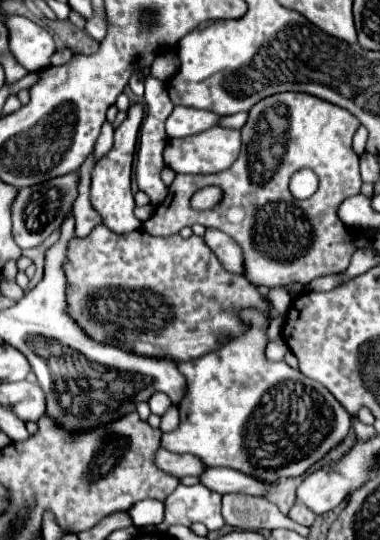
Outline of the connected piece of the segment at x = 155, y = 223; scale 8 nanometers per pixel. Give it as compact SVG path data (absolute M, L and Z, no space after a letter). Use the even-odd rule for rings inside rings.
M276 93L262 101L258 101L248 111L248 121L242 127L242 149L238 159L228 167L226 171L214 173L214 175L176 175L174 183L168 187L168 197L156 207L156 213L144 223L144 229L150 235L168 237L174 235L182 227L192 227L194 223L200 223L204 227L220 229L228 233L244 251L244 267L246 267L246 279L254 285L266 285L266 287L280 287L288 283L310 283L316 277L322 275L336 275L342 273L348 263L350 255L354 253L352 243L348 241L350 231L340 223L336 211L338 205L350 197L360 193L360 171L358 171L358 155L352 151L352 137L356 129L360 127L358 119L350 115L350 111L332 105L324 99L318 99L308 93ZM298 169L312 169L318 179L320 187L318 191L306 199L296 201L288 189L290 177ZM216 185L222 189L222 199L218 207L196 211L190 207L190 199L198 189ZM240 209L240 221L230 221L228 211Z

